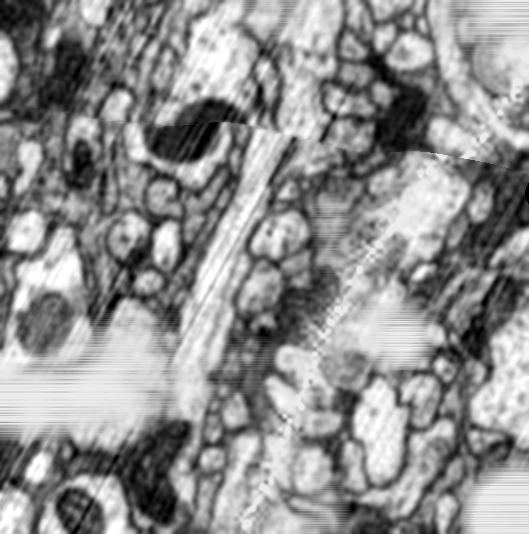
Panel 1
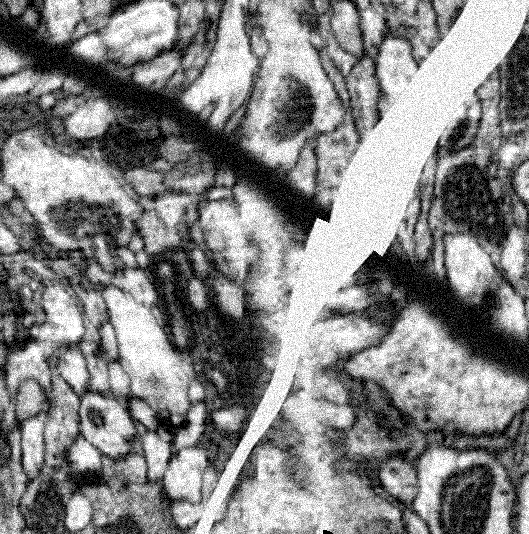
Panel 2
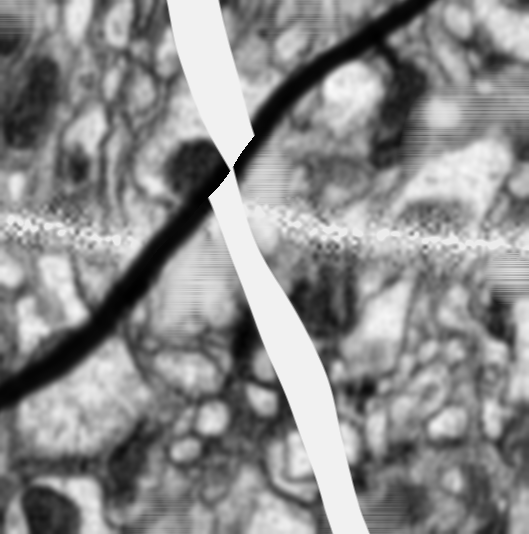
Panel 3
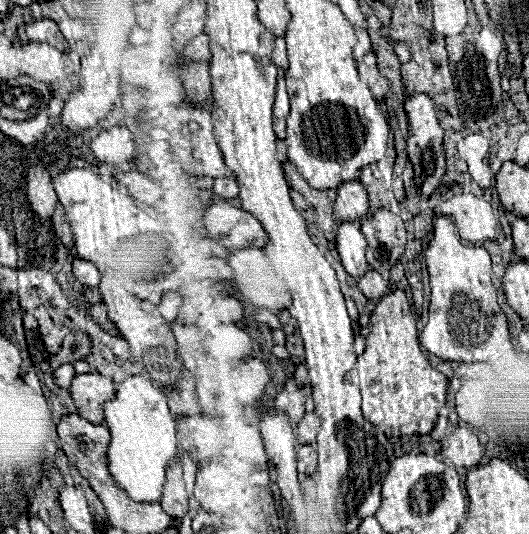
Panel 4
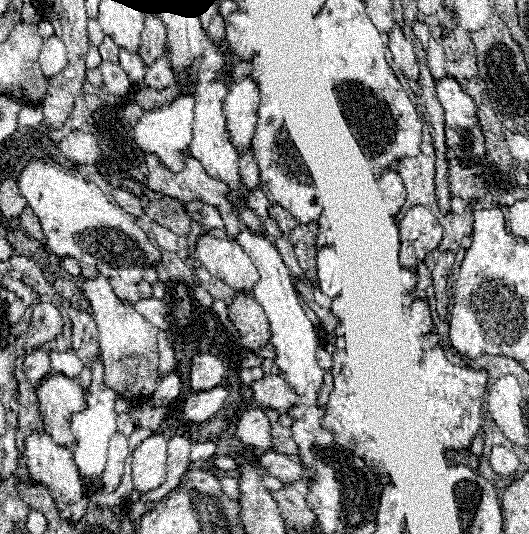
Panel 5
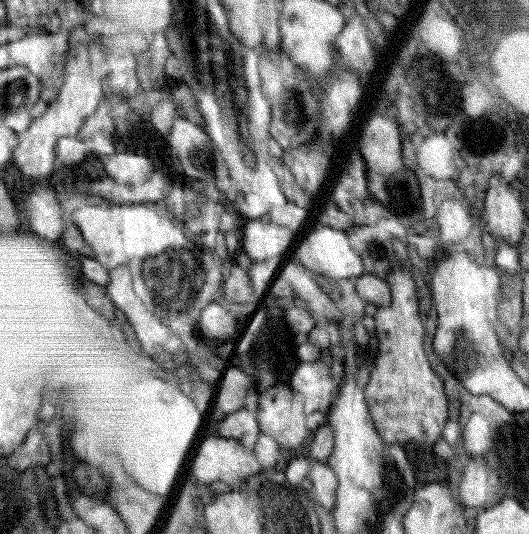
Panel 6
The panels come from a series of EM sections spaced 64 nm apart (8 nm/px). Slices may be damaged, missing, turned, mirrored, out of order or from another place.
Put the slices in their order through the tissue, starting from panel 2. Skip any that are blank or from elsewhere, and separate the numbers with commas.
2, 3, 5, 1, 4, 6

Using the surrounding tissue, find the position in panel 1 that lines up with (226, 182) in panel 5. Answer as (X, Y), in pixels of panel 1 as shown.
(267, 155)

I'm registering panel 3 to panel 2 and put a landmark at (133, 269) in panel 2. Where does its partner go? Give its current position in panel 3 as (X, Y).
(376, 260)

